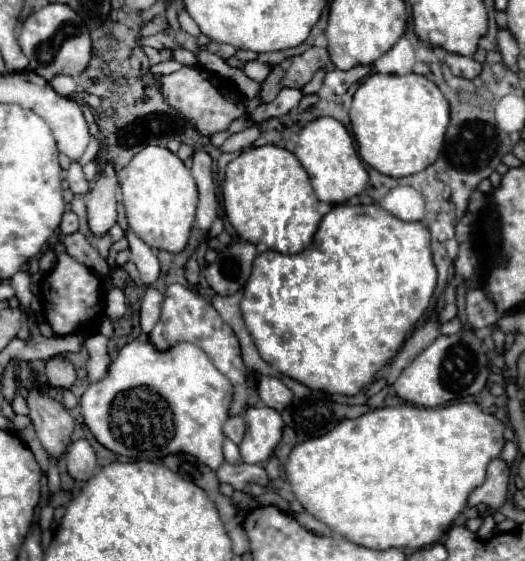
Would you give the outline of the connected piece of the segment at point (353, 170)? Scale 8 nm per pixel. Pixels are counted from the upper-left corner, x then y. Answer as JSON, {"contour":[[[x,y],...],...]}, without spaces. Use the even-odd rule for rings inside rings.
{"contour":[[[323,116],[323,118],[309,122],[299,132],[295,156],[299,158],[301,166],[309,174],[313,190],[321,202],[343,204],[343,202],[363,194],[367,188],[369,174],[355,150],[355,142],[353,142],[351,134],[347,132],[347,128],[335,118]]]}

